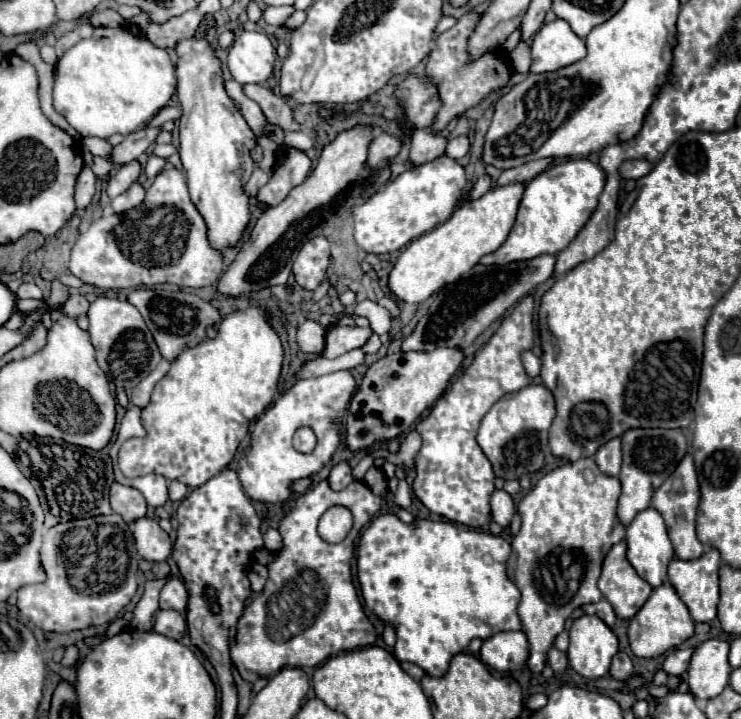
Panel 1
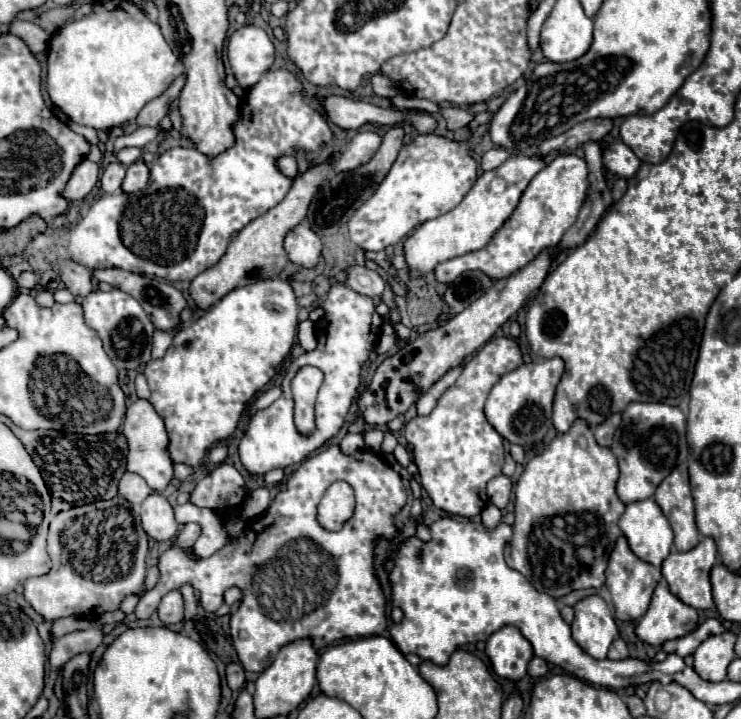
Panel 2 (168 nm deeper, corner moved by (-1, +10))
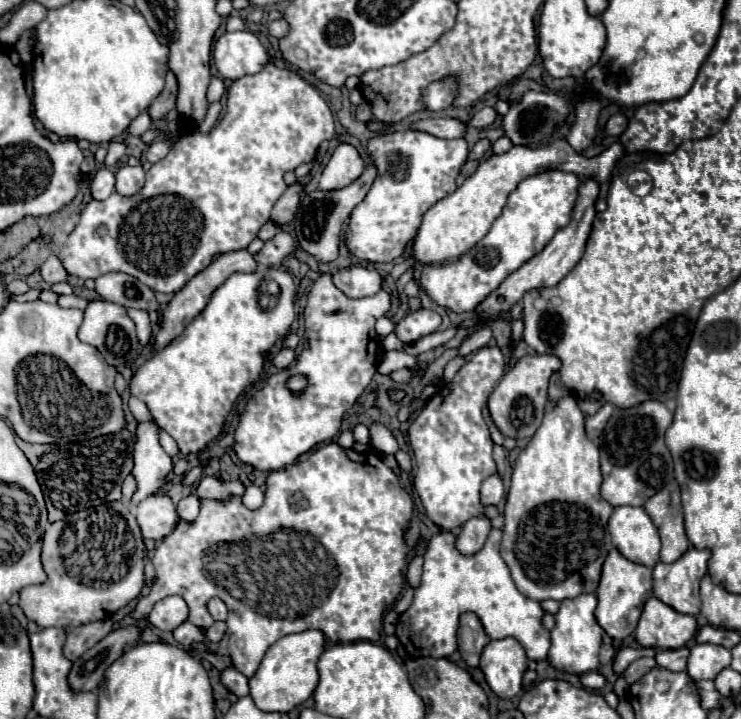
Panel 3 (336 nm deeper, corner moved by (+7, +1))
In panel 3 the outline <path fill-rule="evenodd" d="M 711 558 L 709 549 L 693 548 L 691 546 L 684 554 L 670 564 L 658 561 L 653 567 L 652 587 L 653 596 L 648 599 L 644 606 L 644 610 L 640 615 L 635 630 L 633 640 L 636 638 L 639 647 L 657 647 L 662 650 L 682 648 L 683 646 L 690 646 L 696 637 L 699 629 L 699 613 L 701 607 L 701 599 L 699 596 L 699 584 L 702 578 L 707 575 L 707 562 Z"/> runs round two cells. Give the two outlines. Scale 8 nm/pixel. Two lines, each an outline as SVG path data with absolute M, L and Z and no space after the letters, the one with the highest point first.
M691 546L684 554L670 564L658 561L653 567L652 587L653 596L672 606L677 612L698 617L701 607L699 584L707 575L707 562L711 558L709 549L693 548Z
M651 596L644 606L644 610L640 615L635 630L633 640L636 638L639 647L657 647L662 650L682 648L683 646L690 646L696 637L699 629L699 618L689 614L682 614L664 604L662 600Z

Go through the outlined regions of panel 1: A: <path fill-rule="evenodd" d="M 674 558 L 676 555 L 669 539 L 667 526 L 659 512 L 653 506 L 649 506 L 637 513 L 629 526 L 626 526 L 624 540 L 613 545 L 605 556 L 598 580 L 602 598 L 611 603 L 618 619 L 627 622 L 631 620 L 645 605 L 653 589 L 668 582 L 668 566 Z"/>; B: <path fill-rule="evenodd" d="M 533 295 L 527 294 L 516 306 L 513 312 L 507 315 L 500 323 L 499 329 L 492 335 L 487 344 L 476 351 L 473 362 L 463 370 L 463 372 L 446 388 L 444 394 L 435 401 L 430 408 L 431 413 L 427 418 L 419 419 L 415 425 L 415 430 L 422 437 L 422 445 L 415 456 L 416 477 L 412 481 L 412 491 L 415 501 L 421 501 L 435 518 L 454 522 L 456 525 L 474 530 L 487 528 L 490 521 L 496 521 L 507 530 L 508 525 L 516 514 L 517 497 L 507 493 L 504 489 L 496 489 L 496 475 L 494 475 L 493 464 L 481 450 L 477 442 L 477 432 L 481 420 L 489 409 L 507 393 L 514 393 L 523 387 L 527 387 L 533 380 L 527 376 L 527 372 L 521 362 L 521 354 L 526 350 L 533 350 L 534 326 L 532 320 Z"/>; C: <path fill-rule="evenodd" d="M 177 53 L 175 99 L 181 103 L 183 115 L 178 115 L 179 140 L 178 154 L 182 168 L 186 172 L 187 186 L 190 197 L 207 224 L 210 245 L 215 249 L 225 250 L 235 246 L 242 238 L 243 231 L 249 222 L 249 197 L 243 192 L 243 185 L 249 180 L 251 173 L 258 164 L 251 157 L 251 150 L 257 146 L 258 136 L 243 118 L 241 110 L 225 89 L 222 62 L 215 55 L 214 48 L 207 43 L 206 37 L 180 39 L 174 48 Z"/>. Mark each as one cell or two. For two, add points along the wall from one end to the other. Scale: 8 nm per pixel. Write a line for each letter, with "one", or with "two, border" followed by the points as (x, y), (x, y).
A: two, border (625, 540), (625, 555), (628, 562), (653, 588)
B: two, border (495, 488), (489, 497), (490, 517), (492, 519)
C: one

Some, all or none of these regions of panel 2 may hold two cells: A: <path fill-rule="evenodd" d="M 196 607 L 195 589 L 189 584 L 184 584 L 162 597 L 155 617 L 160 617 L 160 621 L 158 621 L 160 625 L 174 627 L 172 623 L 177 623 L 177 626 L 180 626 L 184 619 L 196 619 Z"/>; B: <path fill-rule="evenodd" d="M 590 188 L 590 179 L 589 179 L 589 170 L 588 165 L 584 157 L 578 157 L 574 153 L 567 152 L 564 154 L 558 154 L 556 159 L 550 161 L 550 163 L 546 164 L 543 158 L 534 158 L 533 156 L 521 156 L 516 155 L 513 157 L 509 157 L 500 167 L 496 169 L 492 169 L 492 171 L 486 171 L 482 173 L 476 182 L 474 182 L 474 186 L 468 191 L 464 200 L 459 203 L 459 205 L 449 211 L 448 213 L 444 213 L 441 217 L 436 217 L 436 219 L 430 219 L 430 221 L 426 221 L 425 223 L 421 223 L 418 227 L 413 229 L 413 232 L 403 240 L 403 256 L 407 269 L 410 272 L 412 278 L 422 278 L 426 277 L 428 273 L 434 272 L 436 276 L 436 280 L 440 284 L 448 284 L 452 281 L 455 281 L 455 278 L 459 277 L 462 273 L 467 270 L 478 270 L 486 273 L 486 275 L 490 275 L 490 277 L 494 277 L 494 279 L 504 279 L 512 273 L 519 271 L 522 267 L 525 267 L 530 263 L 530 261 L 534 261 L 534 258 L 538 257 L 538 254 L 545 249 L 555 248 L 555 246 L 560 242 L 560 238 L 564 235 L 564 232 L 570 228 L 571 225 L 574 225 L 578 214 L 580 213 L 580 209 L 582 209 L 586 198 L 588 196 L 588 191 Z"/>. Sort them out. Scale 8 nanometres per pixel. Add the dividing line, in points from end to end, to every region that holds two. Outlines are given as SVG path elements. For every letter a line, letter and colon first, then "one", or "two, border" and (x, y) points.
A: two, border (177, 590), (183, 600), (185, 618)
B: two, border (547, 164), (529, 181), (512, 212), (485, 245), (472, 252), (440, 262), (434, 271)

